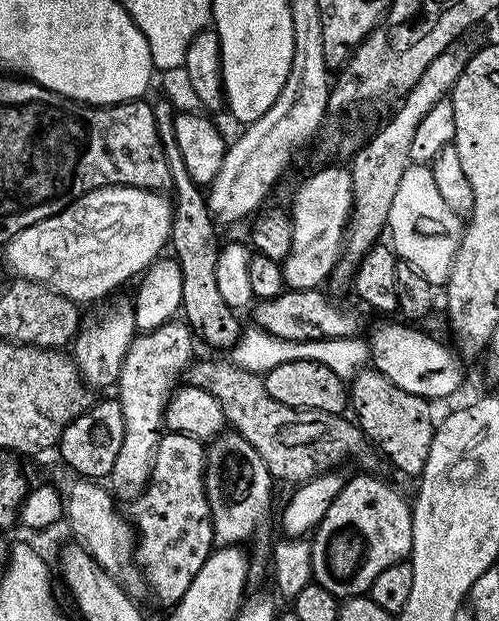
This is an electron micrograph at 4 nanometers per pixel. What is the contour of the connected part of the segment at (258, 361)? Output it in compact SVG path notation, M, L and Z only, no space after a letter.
M250 327L232 346L232 360L242 369L259 375L264 375L272 367L280 367L280 363L315 361L324 363L324 367L332 367L332 371L336 371L336 375L340 375L344 379L352 379L361 369L367 368L370 361L370 347L365 340L353 337L341 337L331 341L285 341L260 328Z

